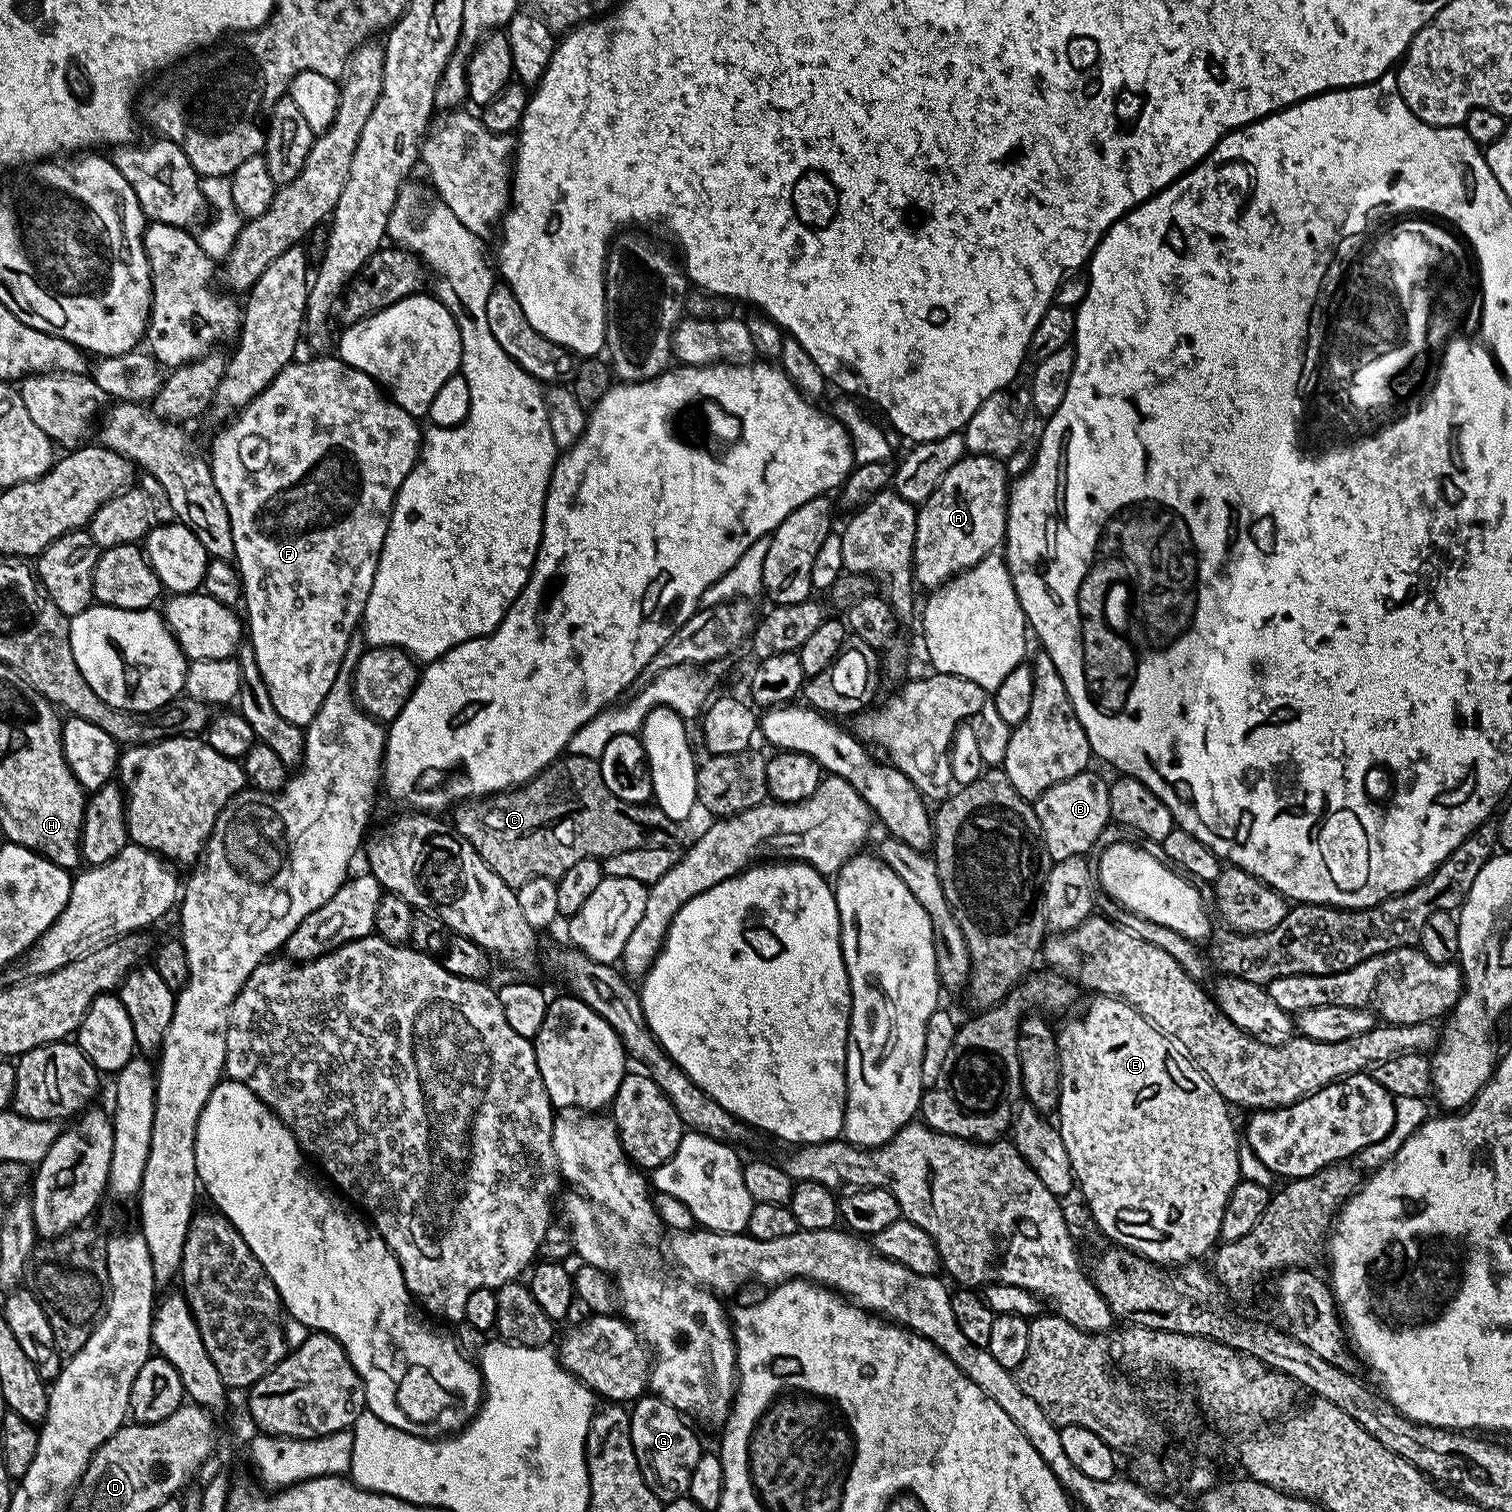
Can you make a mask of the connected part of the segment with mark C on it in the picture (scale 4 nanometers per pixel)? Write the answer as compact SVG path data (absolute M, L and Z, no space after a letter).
M568 754L563 757L562 762L548 765L533 780L528 780L524 784L510 788L507 792L497 792L490 796L472 798L467 802L461 803L455 809L456 820L454 819L454 827L458 834L462 834L462 838L466 838L466 842L470 842L470 846L474 846L474 850L478 850L478 854L482 854L482 858L488 863L490 870L494 870L494 874L498 874L498 878L502 878L502 882L506 882L511 888L517 889L521 888L526 882L530 882L530 878L538 878L539 876L559 878L562 874L566 874L566 870L570 870L570 866L574 866L574 862L582 862L582 858L586 858L587 856L603 858L610 854L618 854L622 850L651 848L653 845L671 845L673 843L672 839L676 836L676 828L678 828L677 821L668 820L662 815L654 814L654 812L652 816L651 811L653 812L653 809L648 804L622 802L614 794L610 794L610 790L606 790L606 782L602 782L600 765L596 760L591 760L585 756Z

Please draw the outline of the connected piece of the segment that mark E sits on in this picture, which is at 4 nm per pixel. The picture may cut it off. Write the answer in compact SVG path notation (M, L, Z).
M1099 994L1091 997L1092 1001L1088 1004L1088 1009L1081 1016L1076 1016L1073 1020L1065 1022L1056 1032L1056 1046L1058 1050L1058 1066L1060 1067L1060 1107L1058 1109L1058 1127L1062 1134L1062 1142L1066 1142L1066 1154L1070 1154L1070 1162L1072 1163L1072 1173L1076 1175L1076 1184L1078 1192L1084 1195L1084 1200L1088 1203L1088 1208L1092 1211L1092 1216L1096 1219L1096 1224L1109 1236L1113 1245L1126 1248L1130 1252L1135 1252L1137 1256L1143 1256L1145 1260L1161 1266L1172 1266L1168 1264L1184 1264L1187 1260L1196 1260L1199 1256L1204 1256L1213 1251L1214 1245L1220 1240L1220 1227L1222 1226L1222 1213L1226 1210L1226 1202L1230 1198L1230 1194L1234 1190L1234 1186L1240 1183L1242 1177L1239 1168L1239 1148L1241 1141L1236 1140L1236 1128L1232 1125L1232 1116L1228 1101L1223 1100L1218 1094L1218 1090L1214 1090L1214 1086L1210 1086L1210 1082L1200 1073L1193 1064L1188 1061L1188 1057L1176 1047L1172 1041L1167 1040L1161 1032L1158 1031L1145 1016L1140 1013L1137 1008L1131 1008L1125 1000L1117 999L1115 996L1101 996Z

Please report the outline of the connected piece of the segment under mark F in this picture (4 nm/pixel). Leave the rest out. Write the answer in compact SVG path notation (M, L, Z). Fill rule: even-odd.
M324 354L319 358L312 359L316 360L304 360L301 364L299 364L299 362L287 364L278 374L278 378L274 378L274 382L270 382L270 386L266 386L266 390L262 390L262 394L258 394L258 398L254 398L246 407L239 409L236 415L231 417L231 419L221 427L225 428L213 438L212 456L210 455L212 473L214 474L214 486L218 486L218 494L222 494L222 502L226 502L226 514L230 514L230 530L234 534L234 550L236 551L234 563L240 574L242 604L243 607L248 607L246 632L250 637L250 643L254 650L254 658L258 662L258 670L266 682L266 690L270 690L270 702L274 702L274 710L278 710L278 714L282 714L282 718L286 718L286 722L294 722L301 726L307 726L314 718L314 714L318 714L318 710L322 706L326 694L330 694L330 686L334 686L334 682L338 678L338 670L342 666L346 650L350 646L352 639L357 635L358 629L361 627L364 618L366 598L370 598L370 590L374 586L374 574L378 570L378 558L382 550L382 542L386 538L386 530L388 529L388 523L392 517L392 503L396 501L396 491L402 486L406 474L410 474L410 470L416 465L416 461L420 459L420 445L422 443L422 428L421 425L416 425L419 424L417 417L411 416L406 410L402 410L402 406L395 404L394 401L386 395L384 389L362 370L350 366L346 361L332 354Z

